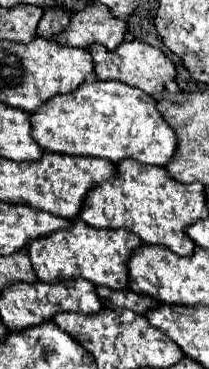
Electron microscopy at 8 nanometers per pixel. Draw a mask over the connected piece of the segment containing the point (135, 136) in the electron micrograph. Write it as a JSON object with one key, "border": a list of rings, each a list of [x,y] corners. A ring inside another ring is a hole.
{"border":[[[87,80],[83,86],[75,88],[67,94],[57,94],[51,102],[39,106],[39,110],[31,112],[31,136],[45,152],[59,152],[69,156],[99,156],[111,162],[119,162],[123,158],[133,158],[141,164],[165,166],[175,154],[175,132],[159,114],[155,100],[139,88],[133,88],[123,82],[101,82]]]}

